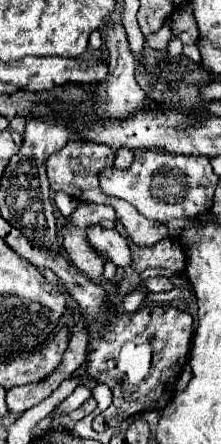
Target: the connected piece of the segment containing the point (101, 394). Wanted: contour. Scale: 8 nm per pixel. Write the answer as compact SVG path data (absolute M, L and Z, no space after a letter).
M97 384L95 388L93 388L93 396L97 398L97 414L101 414L109 404L111 404L111 390L109 390L109 386L105 386L105 384Z

